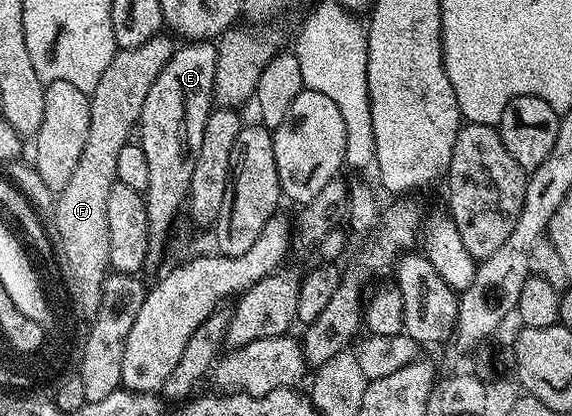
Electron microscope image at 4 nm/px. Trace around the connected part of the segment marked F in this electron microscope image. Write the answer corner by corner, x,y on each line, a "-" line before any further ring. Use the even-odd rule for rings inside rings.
160,35
141,43
141,47
119,49
115,58
105,67
97,87
89,95
91,114
89,115
89,135
81,151
81,160
69,178
69,183
57,194
53,208
59,212
57,237
64,248
65,263
58,266
61,281
70,281
71,293
81,299
81,311
88,315
99,312
103,298
103,285
107,282
111,260
109,259
109,223
105,220
105,210
109,204
109,191
115,184
117,175
117,154
132,140
136,132
141,107
149,95
149,87
161,75
161,67
169,63
173,52
172,38

